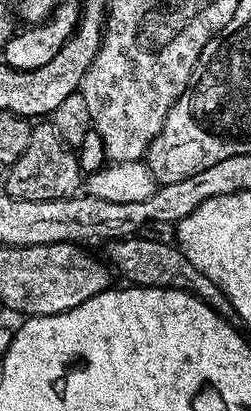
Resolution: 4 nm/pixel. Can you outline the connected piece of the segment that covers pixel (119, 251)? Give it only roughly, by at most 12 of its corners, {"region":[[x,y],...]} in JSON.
{"region":[[174,243],[105,244],[104,259],[136,287],[191,291],[211,312],[228,297]]}

